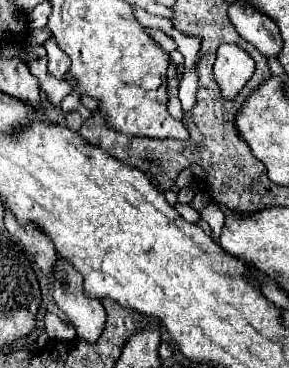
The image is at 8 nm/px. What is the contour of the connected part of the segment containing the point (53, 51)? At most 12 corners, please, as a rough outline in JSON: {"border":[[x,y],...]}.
{"border":[[55,39],[45,43],[47,71],[63,81],[69,73],[69,59]]}

